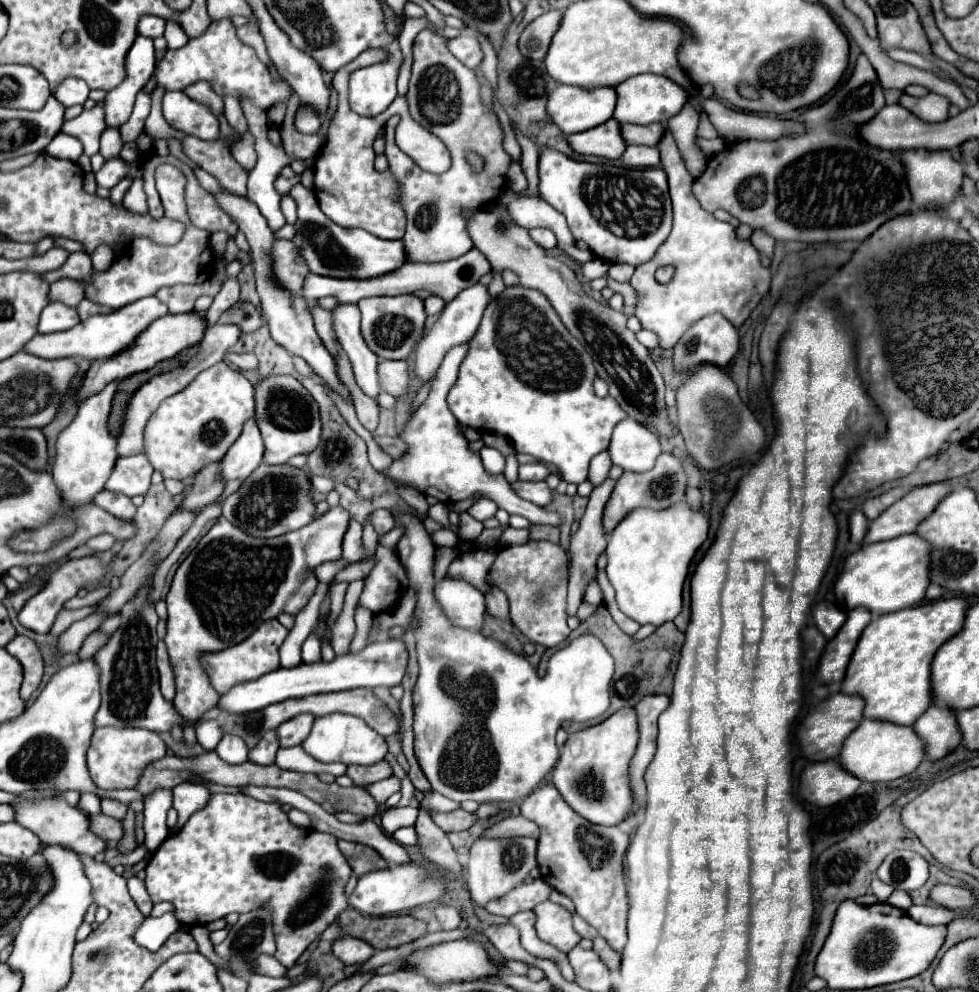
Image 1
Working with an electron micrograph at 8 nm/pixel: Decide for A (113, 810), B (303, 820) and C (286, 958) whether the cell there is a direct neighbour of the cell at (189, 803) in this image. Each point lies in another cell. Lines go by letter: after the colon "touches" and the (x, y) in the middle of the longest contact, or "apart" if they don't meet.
A: apart
B: apart
C: touches (192, 814)

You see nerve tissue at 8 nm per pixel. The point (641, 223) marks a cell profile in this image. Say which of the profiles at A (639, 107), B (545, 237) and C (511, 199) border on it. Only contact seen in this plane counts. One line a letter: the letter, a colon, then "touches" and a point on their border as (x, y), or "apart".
A: apart
B: apart
C: touches (561, 215)

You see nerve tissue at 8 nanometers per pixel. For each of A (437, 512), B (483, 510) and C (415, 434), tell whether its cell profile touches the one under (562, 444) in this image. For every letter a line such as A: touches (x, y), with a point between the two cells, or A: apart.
A: apart
B: apart
C: touches (454, 384)

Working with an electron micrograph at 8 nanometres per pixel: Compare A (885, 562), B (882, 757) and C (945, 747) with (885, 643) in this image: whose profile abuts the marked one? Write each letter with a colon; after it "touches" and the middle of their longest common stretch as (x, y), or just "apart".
A: touches (900, 609)
B: touches (888, 721)
C: touches (922, 713)

